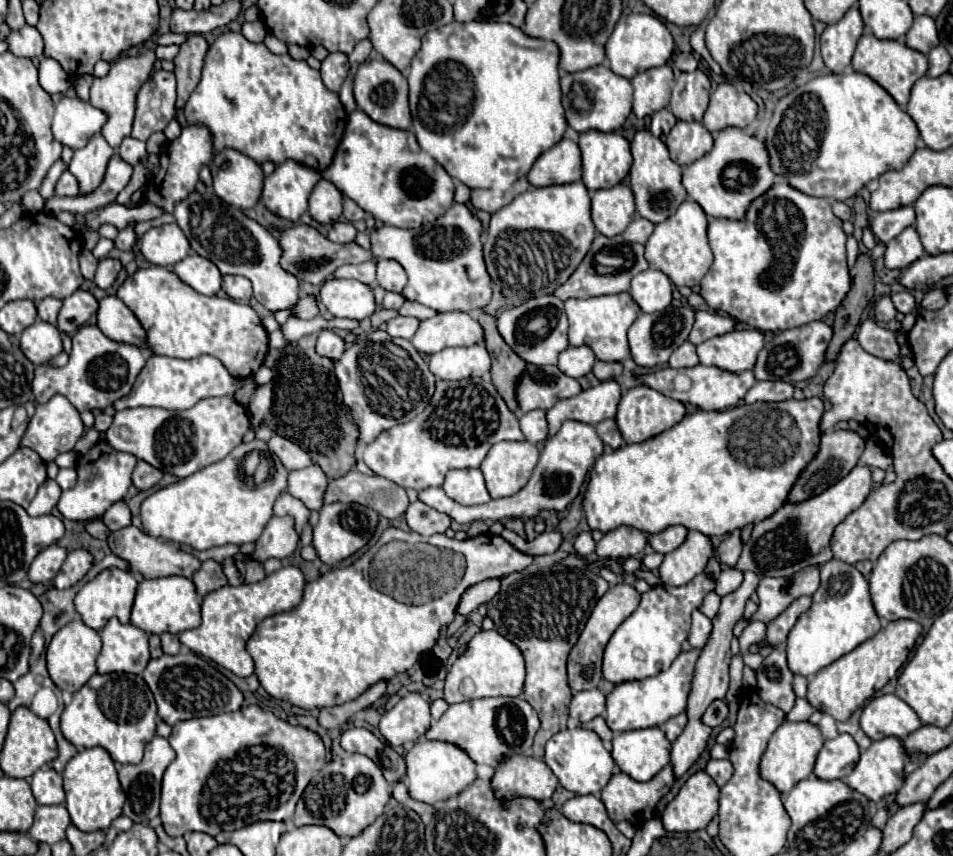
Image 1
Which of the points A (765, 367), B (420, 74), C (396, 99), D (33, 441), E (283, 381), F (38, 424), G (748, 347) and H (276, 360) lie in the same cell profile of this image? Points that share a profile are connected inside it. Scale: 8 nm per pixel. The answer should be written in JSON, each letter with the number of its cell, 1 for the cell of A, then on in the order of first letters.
{"A":1,"B":2,"C":3,"D":4,"E":5,"F":4,"G":6,"H":5}

